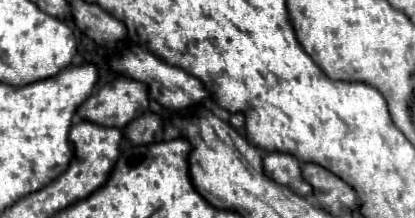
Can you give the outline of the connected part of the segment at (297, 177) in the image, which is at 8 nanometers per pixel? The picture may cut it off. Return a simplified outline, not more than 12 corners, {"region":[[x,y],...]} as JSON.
{"region":[[268,152],[264,174],[300,196],[312,194],[292,154]]}

